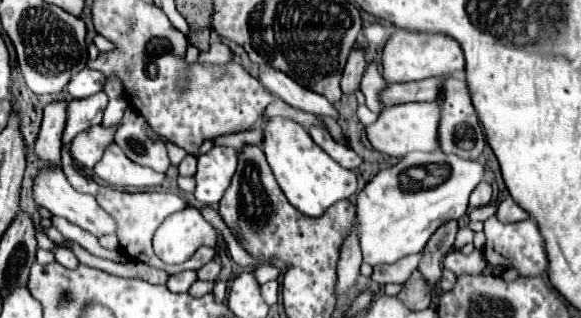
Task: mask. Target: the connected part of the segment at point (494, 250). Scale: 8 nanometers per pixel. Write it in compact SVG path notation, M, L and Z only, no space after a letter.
M492 216L484 222L484 234L486 234L486 244L484 244L482 252L490 266L500 266L504 270L514 268L514 270L518 270L520 276L540 276L548 268L544 240L540 236L534 220L502 224L502 222L494 220L494 216Z

